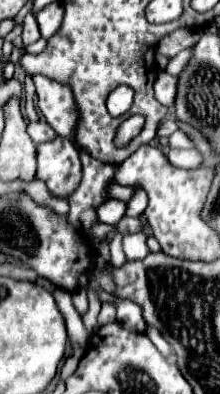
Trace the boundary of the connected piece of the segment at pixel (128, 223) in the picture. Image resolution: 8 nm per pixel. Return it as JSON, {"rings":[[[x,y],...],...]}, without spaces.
{"rings":[[[123,217],[123,219],[119,221],[119,225],[117,225],[117,231],[123,233],[123,235],[139,233],[139,231],[141,231],[141,223],[139,223],[139,219],[135,219],[135,217]]]}

